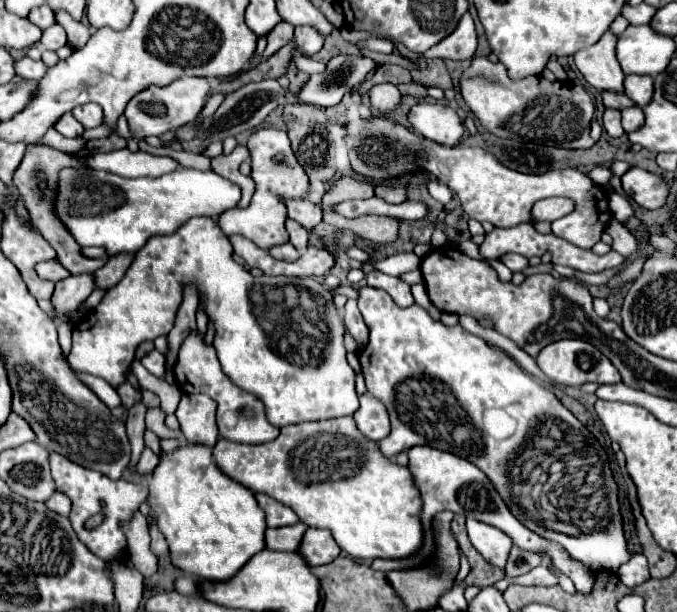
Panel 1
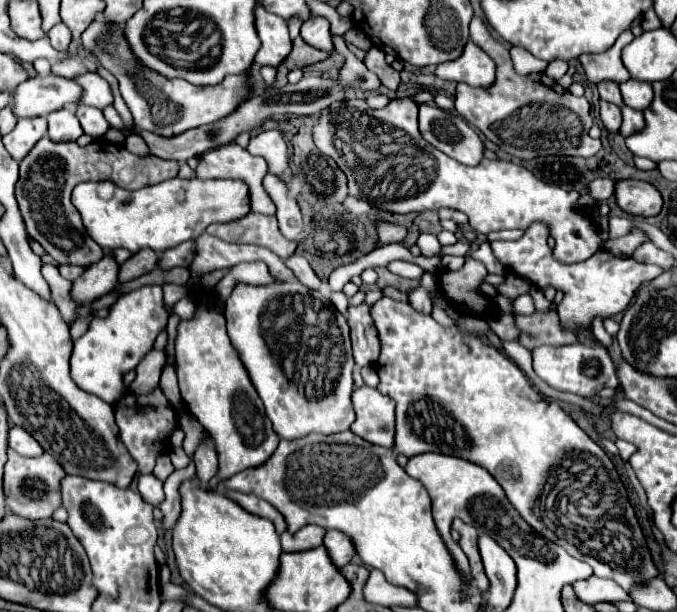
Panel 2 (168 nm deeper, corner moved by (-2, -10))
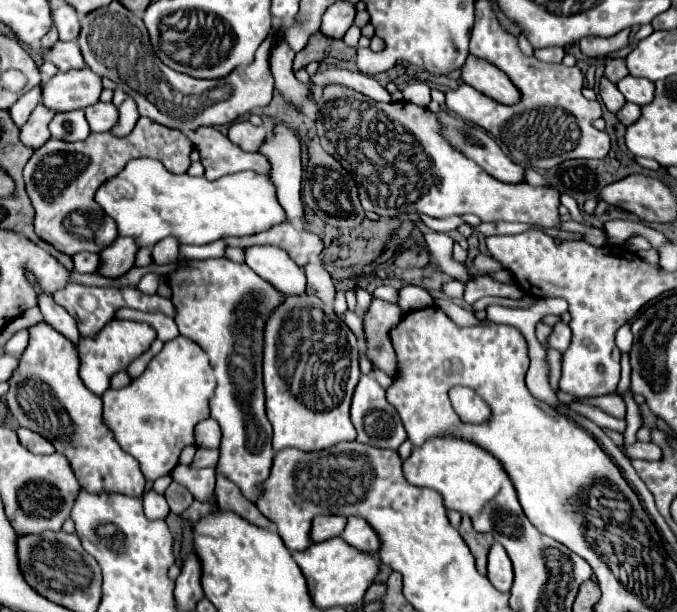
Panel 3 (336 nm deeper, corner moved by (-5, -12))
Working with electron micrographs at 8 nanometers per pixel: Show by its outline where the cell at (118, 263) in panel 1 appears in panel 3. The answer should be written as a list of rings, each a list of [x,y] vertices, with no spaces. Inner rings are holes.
[[[164,238],[152,248],[152,262],[154,264],[170,264],[170,262],[176,262],[178,258],[180,258],[178,244],[172,238]]]

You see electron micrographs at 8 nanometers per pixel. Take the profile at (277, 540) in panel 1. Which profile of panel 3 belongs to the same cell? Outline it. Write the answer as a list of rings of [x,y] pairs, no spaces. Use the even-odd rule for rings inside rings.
[[[316,516],[316,520],[312,520],[310,540],[324,542],[328,538],[340,536],[344,526],[346,526],[346,518],[342,518],[342,516]]]

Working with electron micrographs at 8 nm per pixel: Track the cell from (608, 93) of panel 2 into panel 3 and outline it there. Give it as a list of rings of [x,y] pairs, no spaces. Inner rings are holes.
[[[612,58],[610,62],[606,62],[604,76],[606,76],[612,84],[618,84],[626,74],[628,74],[628,68],[626,68],[626,64],[624,64],[622,58]]]

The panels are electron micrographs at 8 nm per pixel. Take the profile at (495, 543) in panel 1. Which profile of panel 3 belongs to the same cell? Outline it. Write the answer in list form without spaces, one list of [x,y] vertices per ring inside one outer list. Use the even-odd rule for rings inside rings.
[[[498,542],[492,544],[490,554],[488,554],[488,580],[500,592],[510,592],[512,582],[514,582],[512,562]]]

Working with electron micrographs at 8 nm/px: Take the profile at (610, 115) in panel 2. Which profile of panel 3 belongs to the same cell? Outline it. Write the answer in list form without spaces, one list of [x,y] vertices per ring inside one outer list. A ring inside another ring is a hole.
[[[602,78],[602,82],[600,82],[600,98],[602,98],[604,106],[606,106],[612,114],[616,114],[616,112],[626,104],[626,100],[624,100],[624,96],[618,92],[618,88],[616,88],[614,84],[610,84],[606,78]]]

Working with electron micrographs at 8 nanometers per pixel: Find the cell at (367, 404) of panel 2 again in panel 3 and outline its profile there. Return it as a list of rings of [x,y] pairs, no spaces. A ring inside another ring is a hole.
[[[362,376],[360,378],[360,382],[354,390],[350,414],[352,414],[352,422],[356,426],[356,432],[358,432],[358,438],[356,438],[358,442],[398,450],[400,444],[406,440],[406,432],[404,432],[404,426],[402,426],[402,420],[400,420],[398,412],[386,402],[384,388],[372,376]]]

